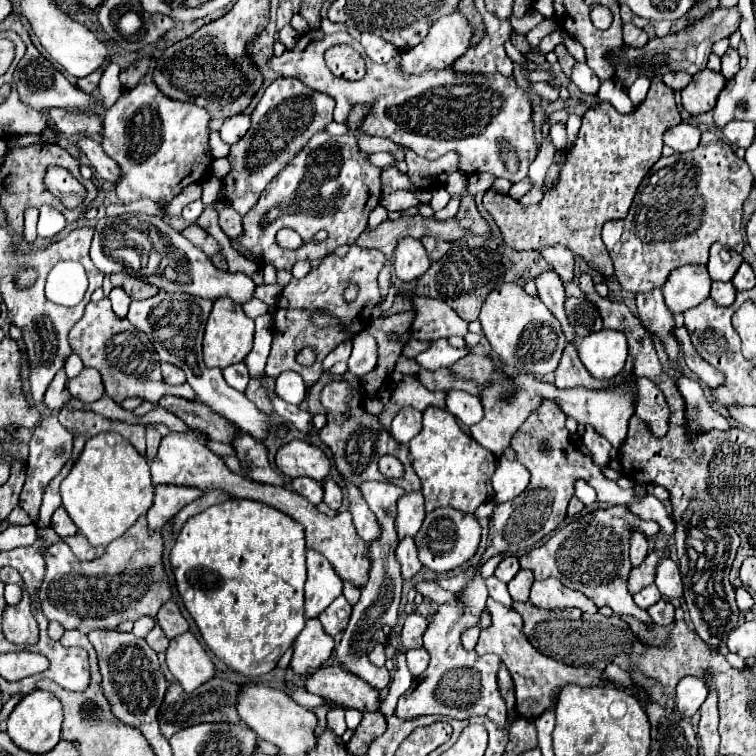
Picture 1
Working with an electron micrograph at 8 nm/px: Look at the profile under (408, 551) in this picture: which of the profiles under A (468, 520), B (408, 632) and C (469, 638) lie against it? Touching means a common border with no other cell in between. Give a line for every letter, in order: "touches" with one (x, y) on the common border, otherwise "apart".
A: touches (417, 552)
B: apart
C: apart

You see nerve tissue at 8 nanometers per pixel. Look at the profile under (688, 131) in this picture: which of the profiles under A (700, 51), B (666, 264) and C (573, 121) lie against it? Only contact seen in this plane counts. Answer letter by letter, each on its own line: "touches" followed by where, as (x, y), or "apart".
A: apart
B: touches (692, 149)
C: apart

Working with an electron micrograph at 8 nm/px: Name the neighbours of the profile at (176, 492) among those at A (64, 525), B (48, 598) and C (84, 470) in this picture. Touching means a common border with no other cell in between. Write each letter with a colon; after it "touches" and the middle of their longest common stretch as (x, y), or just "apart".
A: apart
B: touches (147, 526)
C: touches (153, 500)

